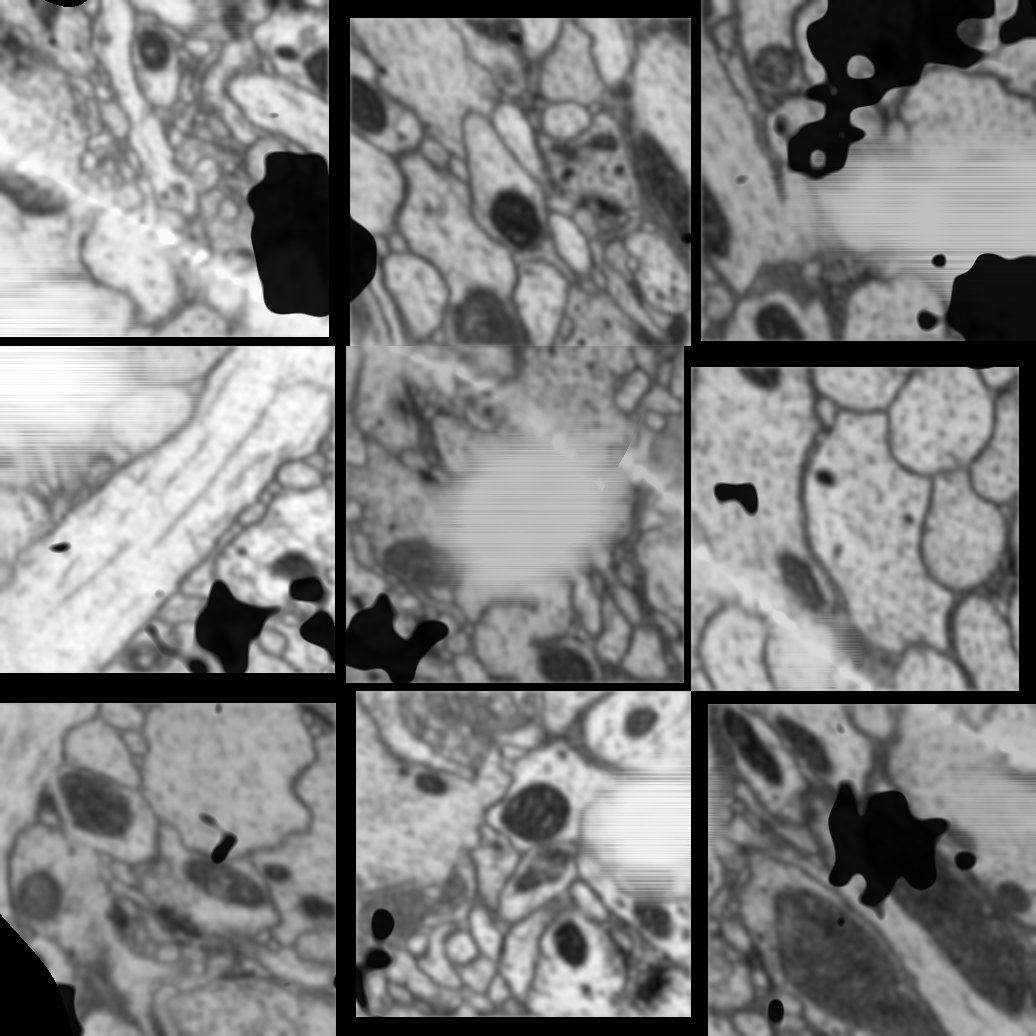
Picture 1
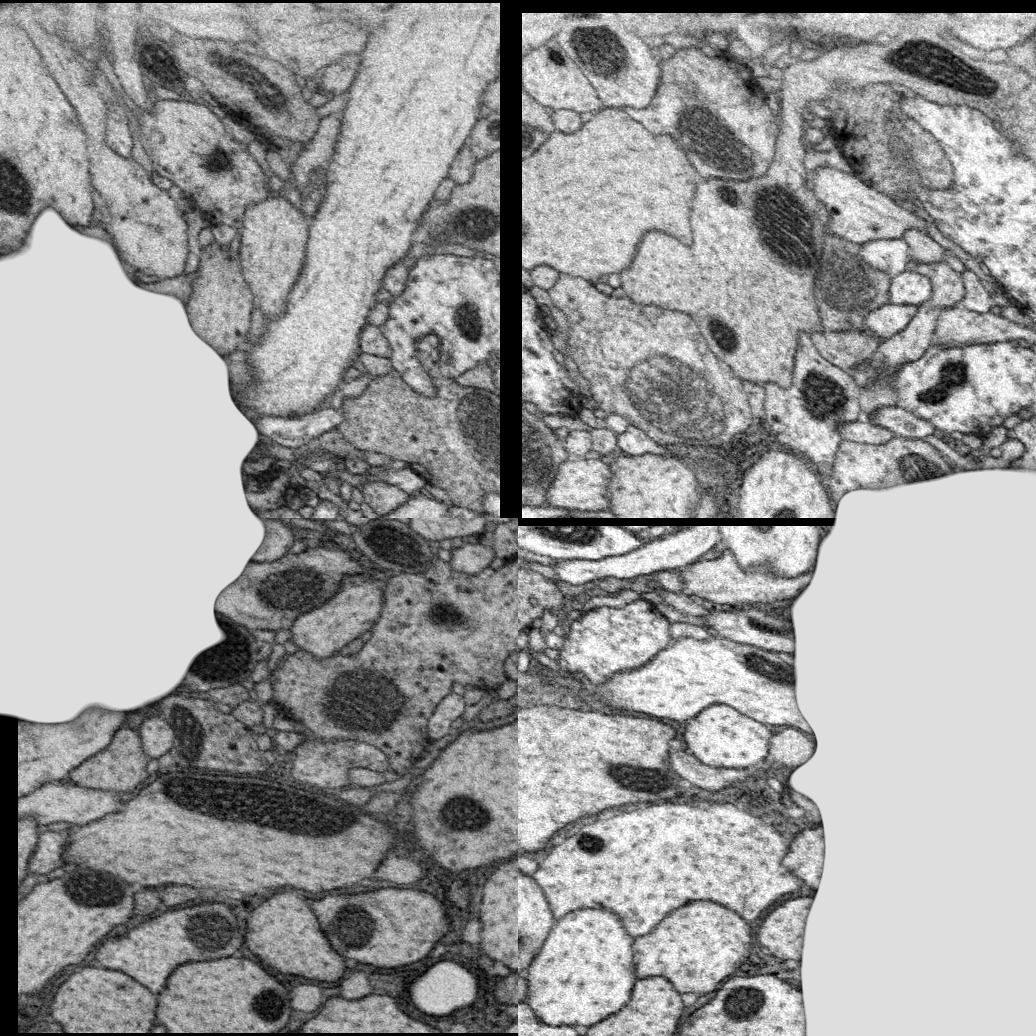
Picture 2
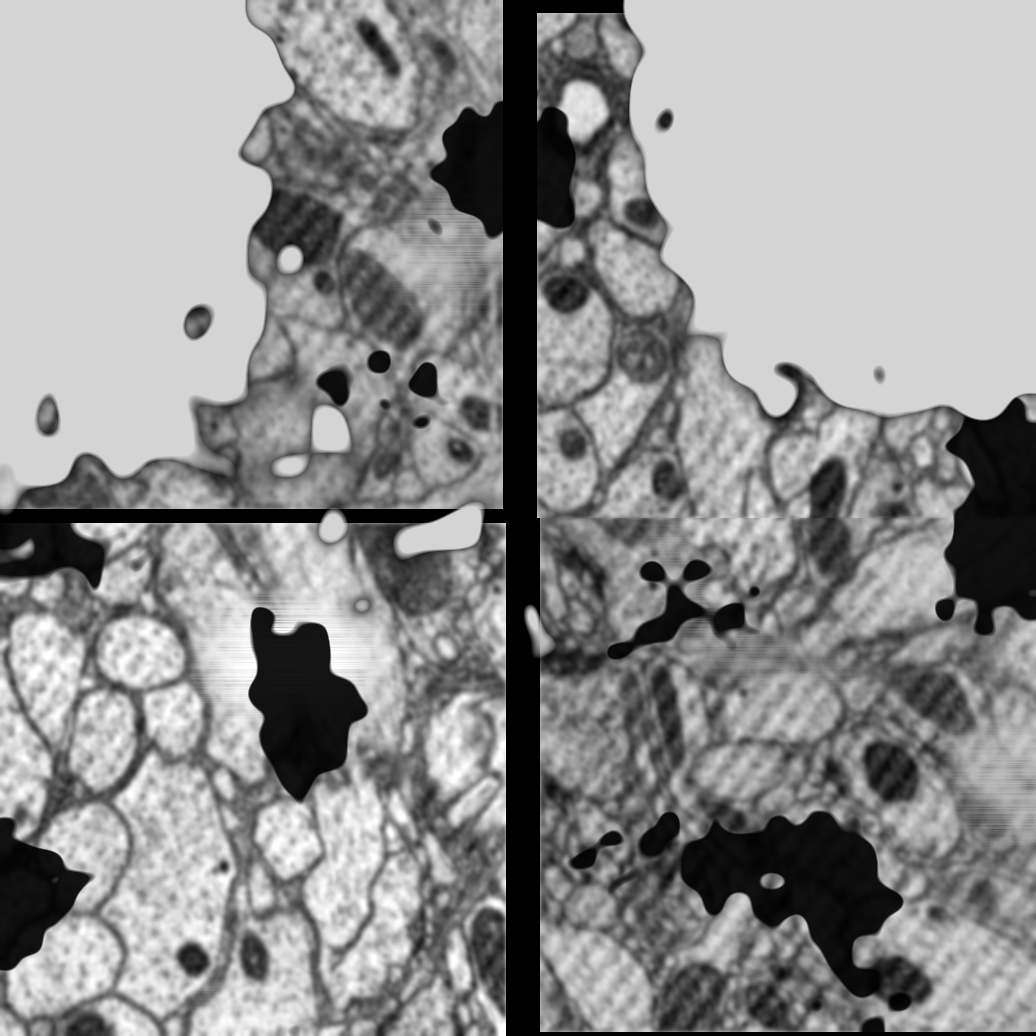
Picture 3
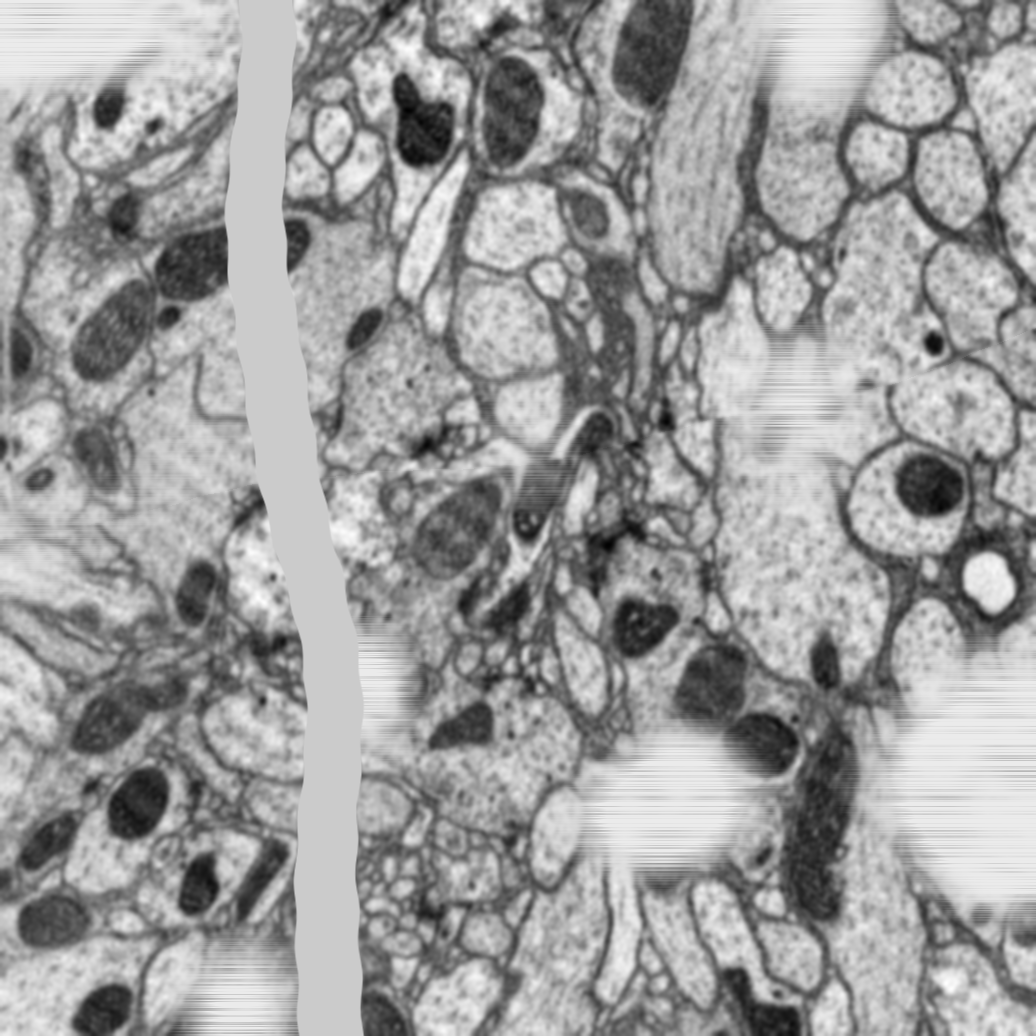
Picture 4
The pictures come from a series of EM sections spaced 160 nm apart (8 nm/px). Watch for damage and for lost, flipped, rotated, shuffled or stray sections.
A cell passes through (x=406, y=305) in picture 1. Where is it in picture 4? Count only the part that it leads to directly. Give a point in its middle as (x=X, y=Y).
(x=553, y=839)

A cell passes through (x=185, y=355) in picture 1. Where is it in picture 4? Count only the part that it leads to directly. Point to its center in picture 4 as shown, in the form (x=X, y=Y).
(x=372, y=808)

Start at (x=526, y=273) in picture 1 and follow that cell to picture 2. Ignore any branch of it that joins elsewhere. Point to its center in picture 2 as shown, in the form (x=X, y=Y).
(x=353, y=608)

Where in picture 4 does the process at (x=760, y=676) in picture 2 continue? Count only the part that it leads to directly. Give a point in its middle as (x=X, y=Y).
(x=734, y=353)

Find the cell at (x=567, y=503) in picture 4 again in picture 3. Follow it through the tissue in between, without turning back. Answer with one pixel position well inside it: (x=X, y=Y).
(x=461, y=975)

